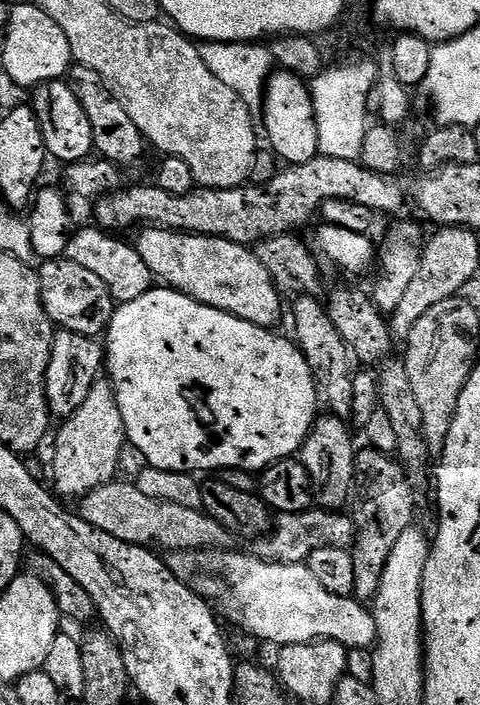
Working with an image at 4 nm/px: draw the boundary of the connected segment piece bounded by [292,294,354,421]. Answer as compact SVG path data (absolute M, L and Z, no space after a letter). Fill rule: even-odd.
M313 295L297 297L293 302L292 316L294 318L295 343L310 366L312 377L316 383L316 391L331 415L346 421L352 419L354 406L354 368L348 365L350 353L348 343L338 334L334 322L330 322L330 314L323 303L320 304Z

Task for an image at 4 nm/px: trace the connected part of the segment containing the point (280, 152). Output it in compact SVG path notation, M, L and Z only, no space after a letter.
M277 71L268 81L262 113L271 151L285 165L310 162L319 153L319 134L309 85L293 72Z

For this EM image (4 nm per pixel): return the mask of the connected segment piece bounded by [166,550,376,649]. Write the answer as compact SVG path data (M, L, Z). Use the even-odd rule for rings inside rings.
M201 550L198 552L167 553L166 563L170 571L209 602L220 601L226 615L240 628L245 628L260 640L269 640L275 646L309 644L315 640L333 640L345 648L371 649L376 642L376 623L371 611L352 596L330 594L310 574L307 563L276 564L273 560L261 560L255 554L247 556L237 550Z

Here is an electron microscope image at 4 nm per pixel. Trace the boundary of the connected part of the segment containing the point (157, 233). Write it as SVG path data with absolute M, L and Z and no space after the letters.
M155 226L145 227L140 234L134 246L161 285L174 288L214 310L242 318L242 322L254 322L254 326L263 328L277 327L282 294L249 245Z

